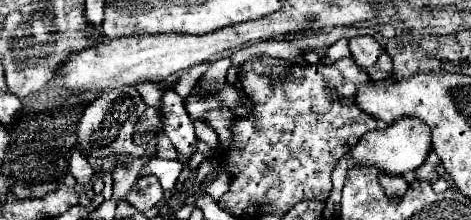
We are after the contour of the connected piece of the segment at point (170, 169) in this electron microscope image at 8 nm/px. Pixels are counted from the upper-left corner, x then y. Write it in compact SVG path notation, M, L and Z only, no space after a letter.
M150 157L142 169L140 169L140 177L142 175L156 175L162 183L163 190L172 190L178 181L181 171L184 169L180 161L166 161L166 159L158 159L158 157Z

